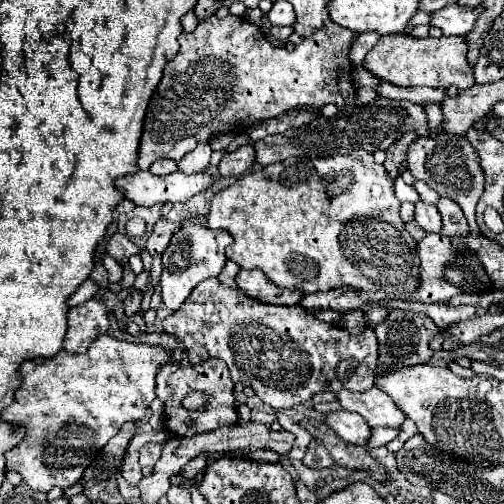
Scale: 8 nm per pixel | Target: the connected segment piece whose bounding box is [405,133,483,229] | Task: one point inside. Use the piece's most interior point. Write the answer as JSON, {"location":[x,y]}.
{"location":[449,164]}

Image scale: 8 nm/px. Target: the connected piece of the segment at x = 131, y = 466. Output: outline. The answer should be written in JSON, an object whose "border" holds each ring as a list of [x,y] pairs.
{"border":[[[153,431],[151,433],[137,433],[131,439],[125,459],[121,463],[121,475],[129,485],[137,485],[141,481],[141,465],[139,465],[139,449],[145,445],[147,440],[158,440],[158,443],[166,442],[166,436],[163,431]]]}

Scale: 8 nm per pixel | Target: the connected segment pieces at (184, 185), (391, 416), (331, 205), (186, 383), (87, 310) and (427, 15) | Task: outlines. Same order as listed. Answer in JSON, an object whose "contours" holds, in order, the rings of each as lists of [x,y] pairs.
{"contours":[[[[137,171],[133,175],[123,175],[115,179],[117,191],[125,195],[125,199],[133,201],[141,207],[153,207],[157,203],[185,203],[193,195],[209,189],[213,177],[205,171],[195,175],[183,175],[179,171],[157,177],[149,171]]],[[[377,387],[365,393],[339,391],[337,403],[341,403],[345,411],[359,413],[369,423],[369,427],[401,427],[405,421],[405,413]]],[[[353,151],[349,155],[331,155],[331,157],[303,157],[303,159],[285,159],[281,163],[267,165],[259,171],[247,173],[245,177],[239,177],[231,187],[223,189],[221,193],[213,195],[211,199],[211,211],[207,217],[207,227],[229,231],[233,237],[233,245],[227,247],[227,259],[235,261],[241,269],[261,269],[271,283],[277,287],[301,291],[301,293],[317,293],[317,291],[331,291],[339,287],[349,287],[357,291],[395,291],[403,293],[407,287],[409,291],[419,289],[419,255],[417,255],[417,241],[407,233],[405,223],[399,215],[399,199],[395,197],[395,179],[389,177],[387,169],[379,163],[375,163],[373,155],[367,151]]],[[[207,359],[199,365],[177,365],[177,363],[165,363],[157,371],[157,397],[163,401],[163,425],[167,431],[185,431],[185,419],[187,413],[177,413],[177,403],[189,393],[189,391],[201,391],[205,393],[205,405],[201,409],[235,409],[235,397],[233,397],[233,381],[229,377],[227,365],[219,359]]],[[[89,299],[67,313],[67,335],[63,349],[83,353],[87,347],[109,329],[109,311],[103,301]]],[[[419,11],[412,17],[403,33],[410,34],[414,27],[418,25],[429,24],[430,21],[431,21],[431,12]]]]}

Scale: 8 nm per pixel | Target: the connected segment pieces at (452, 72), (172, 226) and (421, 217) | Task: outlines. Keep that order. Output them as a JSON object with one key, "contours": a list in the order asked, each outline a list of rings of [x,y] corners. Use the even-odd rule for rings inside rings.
{"contours":[[[[385,35],[377,41],[377,45],[367,53],[363,67],[371,71],[381,81],[387,81],[397,87],[443,87],[457,85],[459,89],[467,89],[475,85],[473,69],[467,59],[467,43],[463,37],[439,37],[439,39],[415,39],[411,35]]],[[[161,217],[161,219],[157,221],[153,233],[151,233],[149,239],[147,239],[147,251],[149,251],[151,255],[163,253],[163,251],[167,249],[169,241],[171,241],[171,235],[175,233],[175,229],[179,229],[179,225],[181,225],[181,221],[171,221],[171,219]]],[[[415,203],[415,221],[427,231],[427,233],[439,233],[443,223],[441,223],[441,215],[437,211],[435,205],[431,203]]]]}

